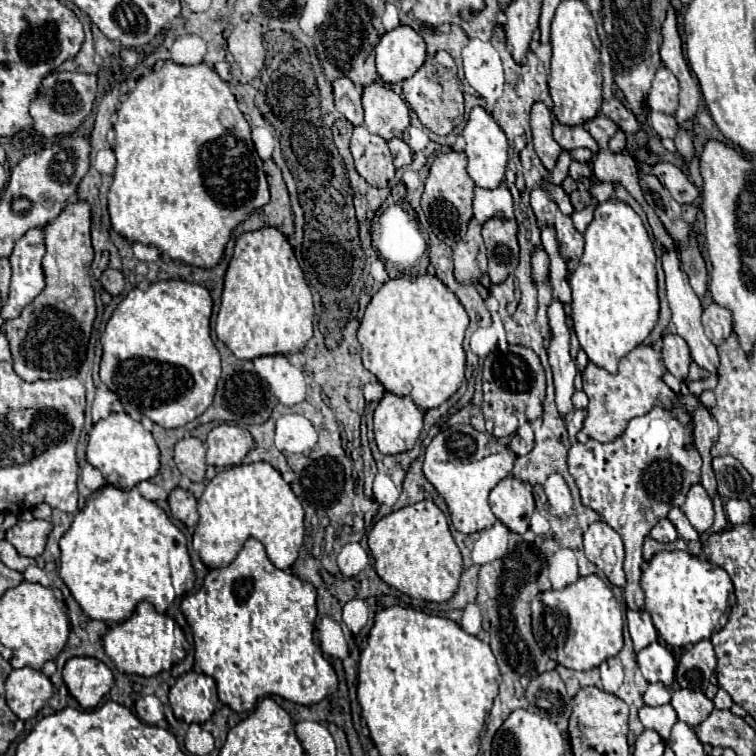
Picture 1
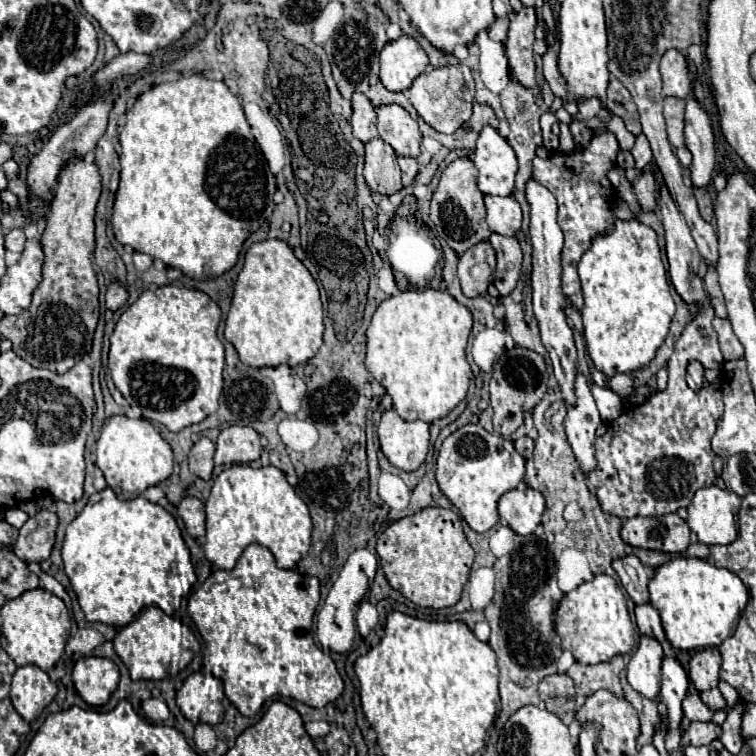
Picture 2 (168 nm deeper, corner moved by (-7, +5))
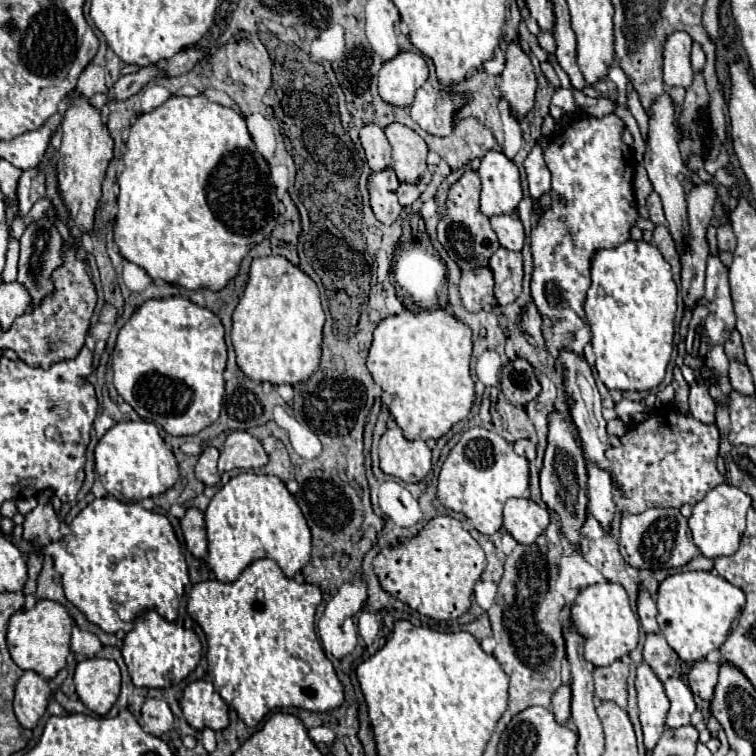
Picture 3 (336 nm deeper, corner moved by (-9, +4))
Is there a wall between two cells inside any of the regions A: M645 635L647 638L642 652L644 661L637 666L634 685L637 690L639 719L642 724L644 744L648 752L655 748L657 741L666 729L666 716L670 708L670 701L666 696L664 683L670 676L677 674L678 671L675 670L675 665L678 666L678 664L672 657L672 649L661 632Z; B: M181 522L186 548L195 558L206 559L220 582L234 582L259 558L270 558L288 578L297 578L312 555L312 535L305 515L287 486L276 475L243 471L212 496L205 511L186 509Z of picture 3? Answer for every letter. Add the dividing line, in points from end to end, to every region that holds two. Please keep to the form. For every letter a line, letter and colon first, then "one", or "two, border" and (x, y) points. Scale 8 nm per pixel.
A: two, border (643, 661), (654, 672), (664, 682)
B: two, border (204, 511), (204, 528), (207, 540), (206, 558)

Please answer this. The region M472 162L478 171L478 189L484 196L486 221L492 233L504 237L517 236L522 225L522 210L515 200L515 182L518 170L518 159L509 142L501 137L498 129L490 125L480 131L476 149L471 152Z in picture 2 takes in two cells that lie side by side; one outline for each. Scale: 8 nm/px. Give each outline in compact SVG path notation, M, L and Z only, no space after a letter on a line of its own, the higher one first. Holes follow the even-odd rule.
M487 125L480 131L471 158L478 171L478 189L483 196L514 194L518 159L498 129Z
M514 194L506 197L484 196L486 221L492 233L504 237L517 236L522 225L522 210Z

